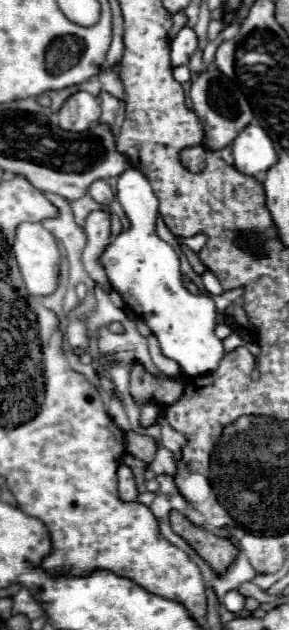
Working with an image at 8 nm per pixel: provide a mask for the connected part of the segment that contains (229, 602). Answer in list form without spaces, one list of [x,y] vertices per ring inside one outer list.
[[[238,590],[228,592],[226,598],[224,598],[224,604],[226,604],[226,608],[228,608],[230,612],[240,612],[240,610],[244,608],[244,602],[246,602],[246,598],[244,598]]]

